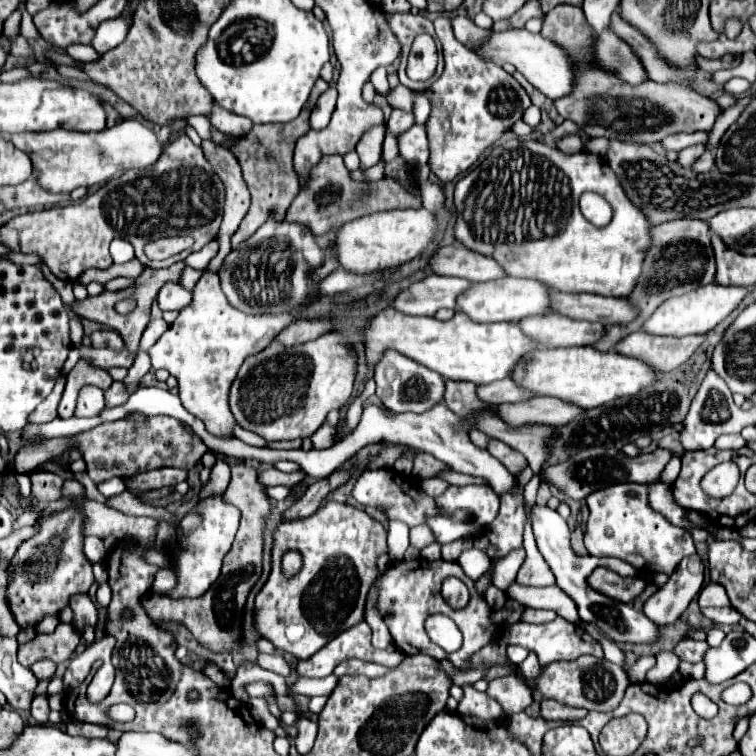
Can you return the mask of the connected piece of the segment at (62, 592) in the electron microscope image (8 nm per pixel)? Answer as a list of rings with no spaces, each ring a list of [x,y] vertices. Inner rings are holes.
[[[77,502],[73,508],[67,508],[65,512],[59,512],[55,516],[49,516],[41,522],[41,530],[37,536],[31,540],[23,542],[13,556],[13,566],[11,566],[11,586],[9,596],[11,596],[11,612],[15,612],[15,620],[19,620],[19,626],[35,626],[45,614],[59,614],[63,606],[69,604],[69,598],[75,592],[87,592],[89,586],[93,584],[93,570],[91,562],[83,554],[83,534],[79,530],[79,508],[81,504]]]

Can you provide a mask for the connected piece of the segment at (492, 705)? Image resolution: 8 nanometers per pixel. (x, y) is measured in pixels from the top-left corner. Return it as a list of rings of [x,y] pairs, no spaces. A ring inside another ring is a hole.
[[[471,684],[463,686],[463,698],[459,700],[457,712],[463,716],[483,716],[483,718],[495,718],[495,716],[505,716],[501,704],[491,698],[485,692],[477,692]]]

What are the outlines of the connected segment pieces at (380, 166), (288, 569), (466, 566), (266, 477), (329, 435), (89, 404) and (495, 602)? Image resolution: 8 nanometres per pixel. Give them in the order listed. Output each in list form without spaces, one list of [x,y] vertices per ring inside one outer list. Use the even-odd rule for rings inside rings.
[[[381,160],[377,165],[361,171],[359,169],[350,172],[350,176],[355,181],[372,182],[380,180],[384,177],[384,161]]]
[[[287,552],[283,556],[283,572],[287,576],[293,576],[301,568],[301,556],[297,552]]]
[[[471,548],[471,550],[465,550],[465,552],[459,556],[457,562],[461,564],[461,568],[465,570],[465,574],[467,574],[469,578],[479,580],[479,578],[487,572],[487,568],[489,568],[489,564],[491,564],[491,558],[489,558],[485,552]]]
[[[267,468],[267,470],[263,470],[263,472],[259,474],[260,482],[266,487],[281,485],[293,488],[293,486],[299,484],[303,478],[305,478],[305,472],[303,472],[303,470],[297,470],[297,472],[289,472],[289,474],[285,474],[285,472],[277,470],[277,468]]]
[[[325,422],[319,426],[319,430],[311,436],[311,442],[315,448],[331,448],[331,444],[335,442],[335,428]]]
[[[85,386],[79,392],[75,416],[97,416],[105,408],[103,390],[97,386]]]
[[[493,585],[486,589],[484,598],[495,610],[501,609],[507,601],[506,594]]]

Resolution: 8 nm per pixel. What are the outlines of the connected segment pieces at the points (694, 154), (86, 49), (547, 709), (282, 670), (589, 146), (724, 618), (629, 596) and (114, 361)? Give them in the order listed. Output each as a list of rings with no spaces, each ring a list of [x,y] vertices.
[[[695,144],[695,146],[689,146],[689,148],[685,148],[685,150],[681,150],[681,152],[679,152],[677,162],[679,162],[681,166],[689,168],[689,166],[695,162],[695,158],[699,158],[703,152],[705,152],[705,144]]]
[[[73,44],[67,48],[67,54],[75,60],[81,60],[81,62],[89,62],[89,60],[97,60],[99,54],[93,52],[91,46],[83,46],[83,44]]]
[[[543,700],[541,702],[541,718],[545,720],[559,720],[559,722],[575,722],[587,714],[583,708],[571,708],[557,700]]]
[[[261,654],[259,656],[259,662],[257,662],[261,668],[265,670],[271,670],[275,674],[281,674],[285,680],[291,678],[291,666],[287,664],[287,660],[283,656],[277,656],[277,654]]]
[[[595,138],[595,140],[589,140],[585,144],[585,152],[597,154],[597,156],[605,156],[605,150],[607,150],[607,140],[605,138]]]
[[[725,606],[725,608],[703,608],[701,612],[707,618],[711,618],[713,622],[725,624],[725,626],[735,626],[741,620],[741,614],[735,608],[731,608],[731,606]]]
[[[595,568],[589,576],[589,584],[591,588],[615,598],[615,600],[621,600],[625,604],[633,602],[635,598],[639,598],[647,586],[647,582],[639,576],[621,576],[609,568]]]
[[[79,344],[77,350],[79,350],[81,360],[85,360],[87,364],[101,368],[101,370],[131,368],[137,358],[137,352],[129,352],[127,346],[123,346],[121,350],[113,350],[113,348],[93,348],[93,346]]]

